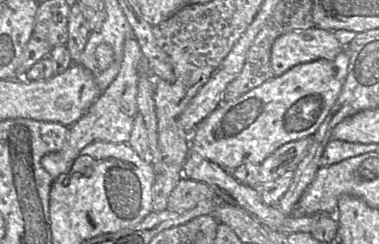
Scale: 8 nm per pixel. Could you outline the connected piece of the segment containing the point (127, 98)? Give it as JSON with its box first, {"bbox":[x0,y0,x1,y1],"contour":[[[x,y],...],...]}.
{"bbox":[42,36,142,181],"contour":[[[134,36],[128,37],[124,42],[123,59],[115,79],[84,114],[68,127],[68,135],[63,147],[59,151],[49,153],[42,160],[42,167],[54,181],[71,168],[79,152],[88,144],[95,141],[110,143],[128,142],[135,116],[138,113],[136,97],[142,56],[136,38]]]}

